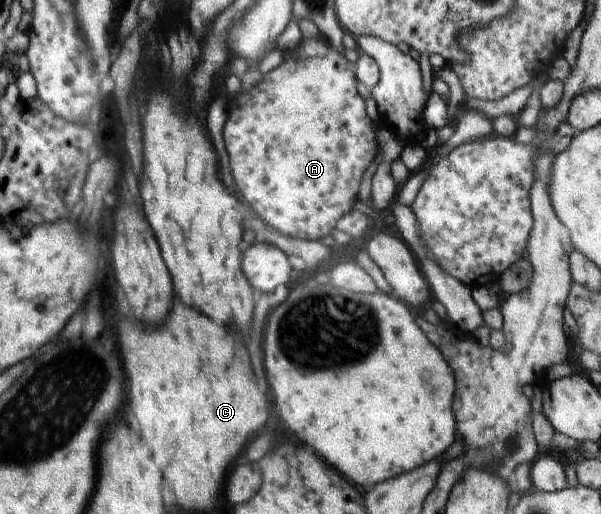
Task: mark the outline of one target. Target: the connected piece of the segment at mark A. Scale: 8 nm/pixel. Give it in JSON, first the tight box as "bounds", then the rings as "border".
{"bounds":[223,35,377,241],"border":[[[321,35],[315,38],[303,39],[299,44],[299,50],[283,51],[283,63],[277,66],[273,72],[267,72],[263,76],[263,80],[259,84],[255,84],[249,92],[243,92],[241,96],[237,96],[227,124],[223,128],[223,138],[225,138],[225,148],[227,148],[227,156],[231,160],[229,168],[231,174],[239,186],[239,190],[243,192],[245,200],[253,206],[253,210],[269,224],[272,229],[294,238],[305,238],[313,241],[326,241],[330,239],[332,231],[337,225],[337,220],[343,218],[345,214],[349,214],[355,208],[359,201],[359,189],[363,172],[367,170],[367,166],[371,164],[371,160],[375,159],[377,152],[377,127],[375,122],[369,118],[366,110],[366,102],[359,94],[357,89],[357,80],[355,74],[355,66],[353,63],[343,60],[341,54],[337,54],[333,50],[333,46],[329,46]]]}

